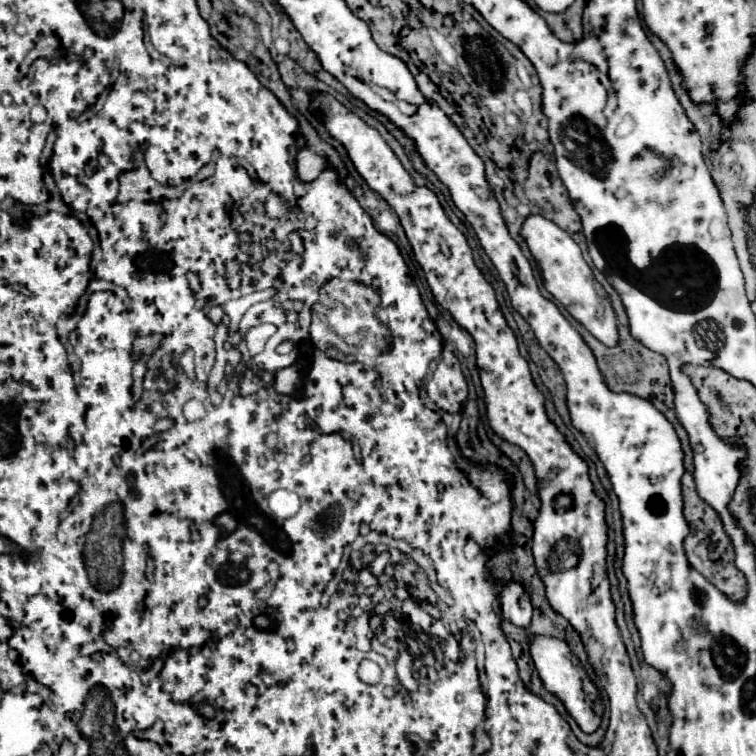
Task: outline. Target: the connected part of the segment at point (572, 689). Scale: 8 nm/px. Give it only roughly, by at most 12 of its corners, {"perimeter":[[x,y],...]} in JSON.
{"perimeter":[[533,636],[531,660],[547,692],[585,734],[601,724],[587,706],[586,672],[565,641]]}

